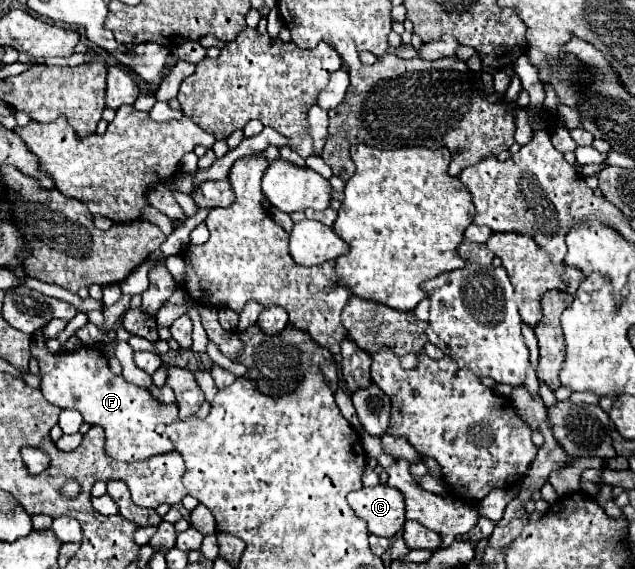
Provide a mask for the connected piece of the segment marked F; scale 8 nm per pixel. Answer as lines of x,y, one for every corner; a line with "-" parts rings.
34,333
32,355
40,363
42,393
60,407
74,409
82,415
84,423
98,425
106,433
106,453
118,461
144,461
154,455
172,453
174,445
166,435
166,427
178,419
178,407
158,403
148,389
132,385
108,369
108,359
94,347
80,347
76,351
48,353
44,337

